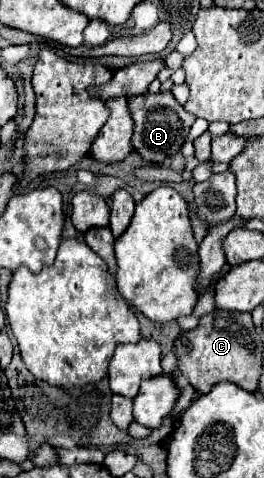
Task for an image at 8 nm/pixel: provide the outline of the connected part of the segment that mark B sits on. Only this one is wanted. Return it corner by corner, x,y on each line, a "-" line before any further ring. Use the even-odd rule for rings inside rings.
159,92
159,94
139,94
135,98
129,98
129,110
135,120
135,132
133,132
133,146
135,150
149,162
163,162
165,158
171,158
179,152
183,142
187,140
189,128
195,122
195,114
189,114
171,92

